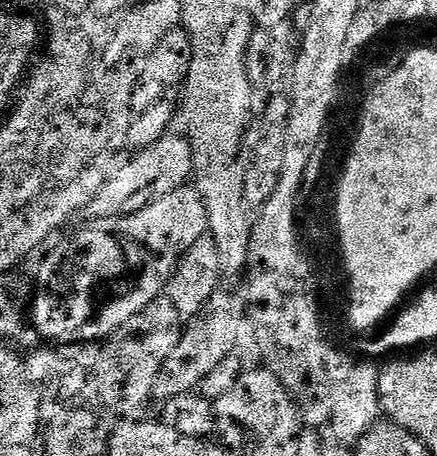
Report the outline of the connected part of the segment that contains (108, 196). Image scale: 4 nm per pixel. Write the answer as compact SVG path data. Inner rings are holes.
M166 135L160 137L154 145L148 145L146 149L136 150L134 157L126 163L125 169L118 173L108 174L103 191L93 200L92 212L97 217L126 217L143 207L152 205L163 195L167 195L176 189L186 188L185 181L194 176L193 149L189 145L188 136L172 137Z

